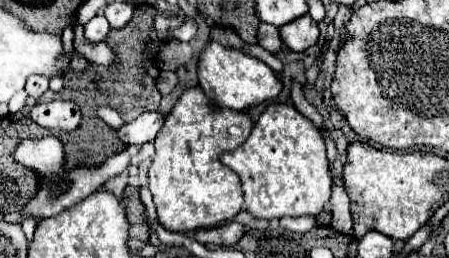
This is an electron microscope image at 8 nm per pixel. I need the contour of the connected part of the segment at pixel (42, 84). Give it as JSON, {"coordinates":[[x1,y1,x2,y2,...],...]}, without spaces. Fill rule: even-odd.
{"coordinates":[[30,76,26,82,26,92,34,98,40,98,48,90,48,78,44,76]]}

